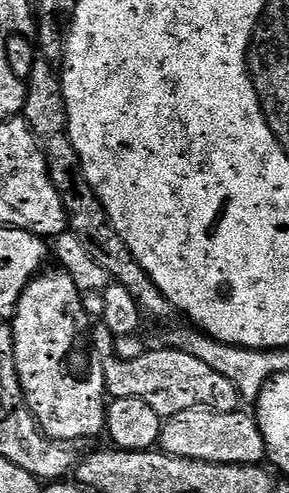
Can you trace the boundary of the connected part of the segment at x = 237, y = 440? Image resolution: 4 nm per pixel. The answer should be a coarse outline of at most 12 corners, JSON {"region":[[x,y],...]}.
{"region":[[183,410],[160,451],[199,462],[261,464],[265,439],[245,410]]}

